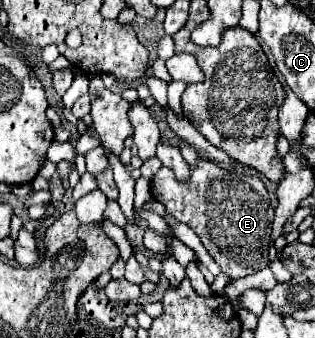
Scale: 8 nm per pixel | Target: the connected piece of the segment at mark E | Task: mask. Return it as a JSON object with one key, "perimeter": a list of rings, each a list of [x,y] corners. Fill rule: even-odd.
{"perimeter":[[[197,158],[197,164],[189,166],[189,170],[189,180],[181,182],[175,178],[173,170],[161,168],[151,180],[151,196],[165,206],[167,214],[185,222],[201,238],[223,274],[243,278],[271,266],[277,270],[279,282],[289,282],[291,274],[281,262],[269,264],[269,236],[275,208],[261,178],[235,168],[221,168],[205,158]],[[241,254],[245,254],[245,258],[239,258]]]}

